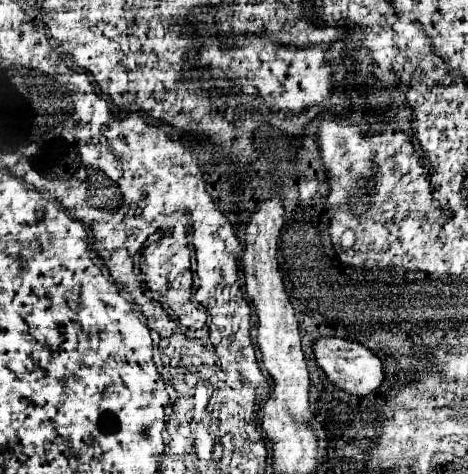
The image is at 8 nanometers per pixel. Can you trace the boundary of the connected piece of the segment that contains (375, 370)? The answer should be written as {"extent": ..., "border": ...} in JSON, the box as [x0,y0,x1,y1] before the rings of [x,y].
{"extent":[313,336,385,396],"border":[[[333,336],[317,338],[313,342],[313,352],[315,352],[317,364],[323,368],[325,376],[335,386],[339,386],[339,388],[343,388],[343,390],[347,390],[347,392],[351,392],[355,396],[371,394],[373,390],[377,390],[381,386],[381,382],[385,378],[381,360],[371,350],[361,346],[359,342],[347,342],[343,338],[333,338]]]}

